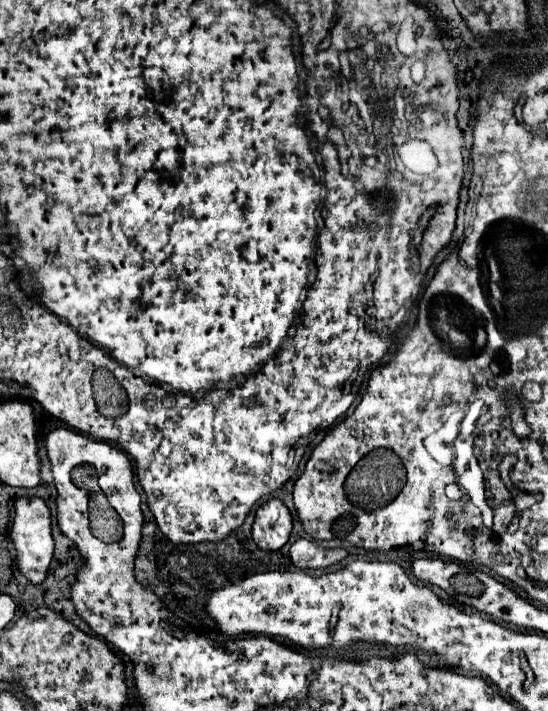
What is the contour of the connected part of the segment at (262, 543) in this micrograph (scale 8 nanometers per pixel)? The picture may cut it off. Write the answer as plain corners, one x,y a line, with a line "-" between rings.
268,500
256,510
252,540
260,550
278,550
282,548
292,532
292,516
280,500

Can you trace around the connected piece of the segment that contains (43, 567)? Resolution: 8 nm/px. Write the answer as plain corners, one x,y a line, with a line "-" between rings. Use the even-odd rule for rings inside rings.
18,498
14,504
14,526
12,526
12,540
18,552
18,568
22,574
32,582
40,584
46,578
48,566
52,562
54,554
54,538
52,538
52,528
50,528
50,510
42,498

